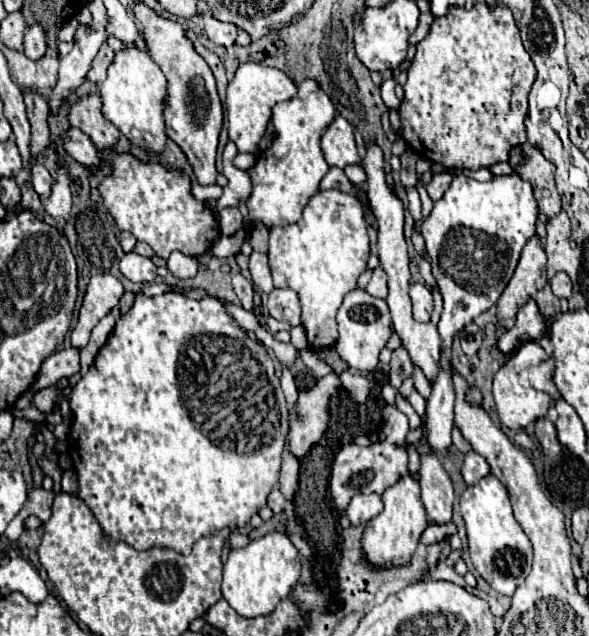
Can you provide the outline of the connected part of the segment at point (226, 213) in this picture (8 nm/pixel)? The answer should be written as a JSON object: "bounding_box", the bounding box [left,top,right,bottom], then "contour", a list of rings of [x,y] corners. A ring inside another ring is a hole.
{"bounding_box":[218,208,242,234],"contour":[[[222,208],[218,212],[218,226],[220,226],[222,234],[236,232],[240,226],[240,220],[242,220],[242,214],[238,208]]]}

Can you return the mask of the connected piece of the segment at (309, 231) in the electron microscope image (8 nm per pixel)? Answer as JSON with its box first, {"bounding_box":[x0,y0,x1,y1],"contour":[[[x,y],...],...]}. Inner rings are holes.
{"bounding_box":[268,190,370,350],"contour":[[[320,190],[316,196],[310,198],[308,206],[304,208],[302,222],[294,226],[282,226],[270,230],[268,240],[268,260],[274,276],[276,288],[292,288],[300,296],[302,306],[302,326],[306,328],[308,346],[312,350],[332,346],[336,342],[336,312],[342,306],[344,296],[356,288],[358,276],[366,270],[366,262],[370,256],[370,242],[366,234],[366,220],[362,204],[356,196],[340,192],[340,190]]]}

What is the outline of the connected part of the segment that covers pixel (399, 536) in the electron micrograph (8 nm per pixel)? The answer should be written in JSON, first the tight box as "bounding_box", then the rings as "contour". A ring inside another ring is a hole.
{"bounding_box":[362,474,428,566],"contour":[[[404,474],[394,486],[382,494],[384,510],[372,518],[362,534],[362,550],[370,564],[374,566],[392,566],[408,564],[414,554],[420,534],[428,526],[428,516],[420,500],[420,474]]]}

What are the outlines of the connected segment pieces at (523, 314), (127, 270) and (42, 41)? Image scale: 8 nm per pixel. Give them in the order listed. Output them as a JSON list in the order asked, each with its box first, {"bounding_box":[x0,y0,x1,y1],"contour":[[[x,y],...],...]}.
[{"bounding_box":[498,300,546,354],"contour":[[[528,300],[516,316],[516,324],[498,336],[498,348],[504,354],[510,354],[516,348],[516,344],[520,346],[520,342],[526,340],[526,336],[536,336],[536,342],[538,342],[544,336],[544,330],[546,330],[546,324],[538,312],[536,302]]]},{"bounding_box":[120,252,156,284],"contour":[[[130,252],[120,260],[120,272],[136,284],[148,284],[156,280],[156,264],[136,252]]]},{"bounding_box":[24,22,46,60],"contour":[[[36,22],[34,26],[30,26],[26,30],[26,36],[24,36],[24,54],[32,60],[38,60],[44,56],[46,52],[46,32],[42,28],[40,22]]]}]

